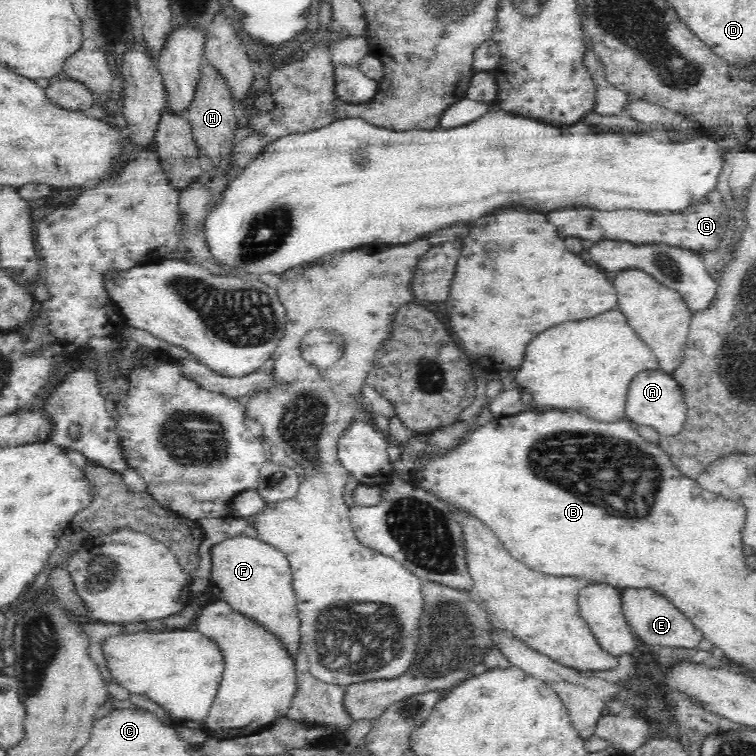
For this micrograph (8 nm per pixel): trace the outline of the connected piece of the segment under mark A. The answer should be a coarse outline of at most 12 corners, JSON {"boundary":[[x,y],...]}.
{"boundary":[[662,370],[630,381],[623,418],[678,434],[686,420],[679,384]]}

